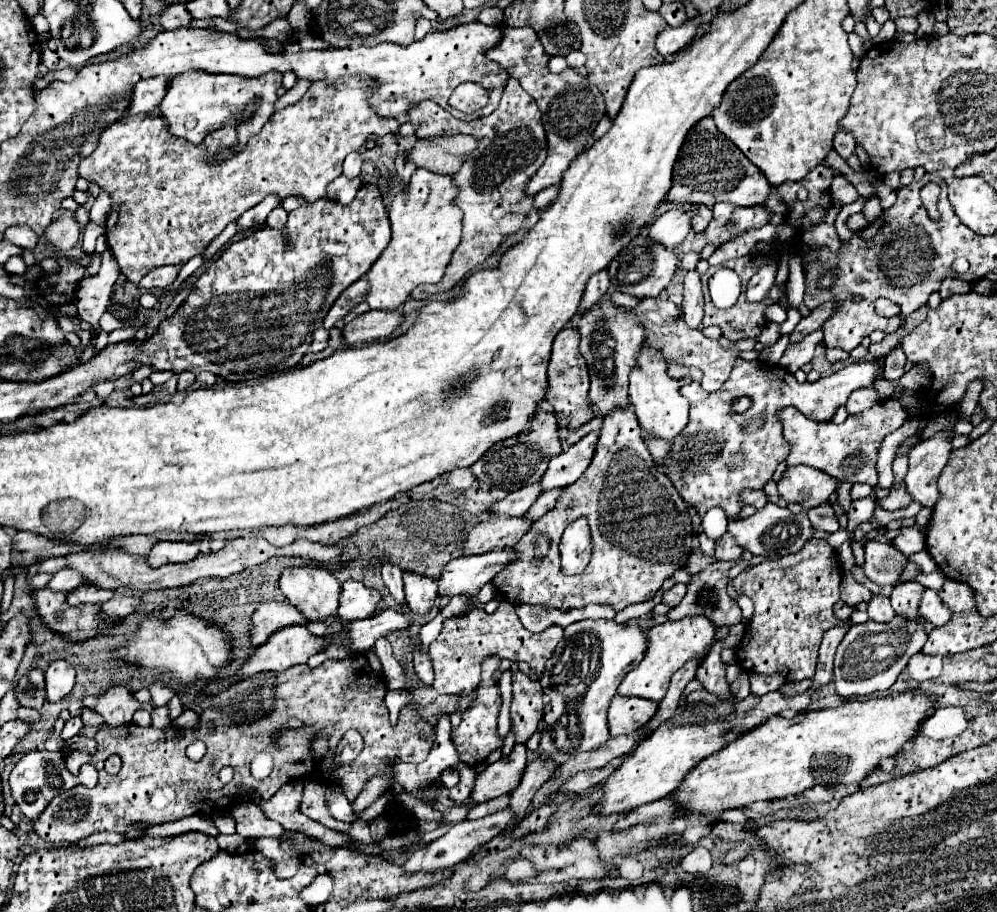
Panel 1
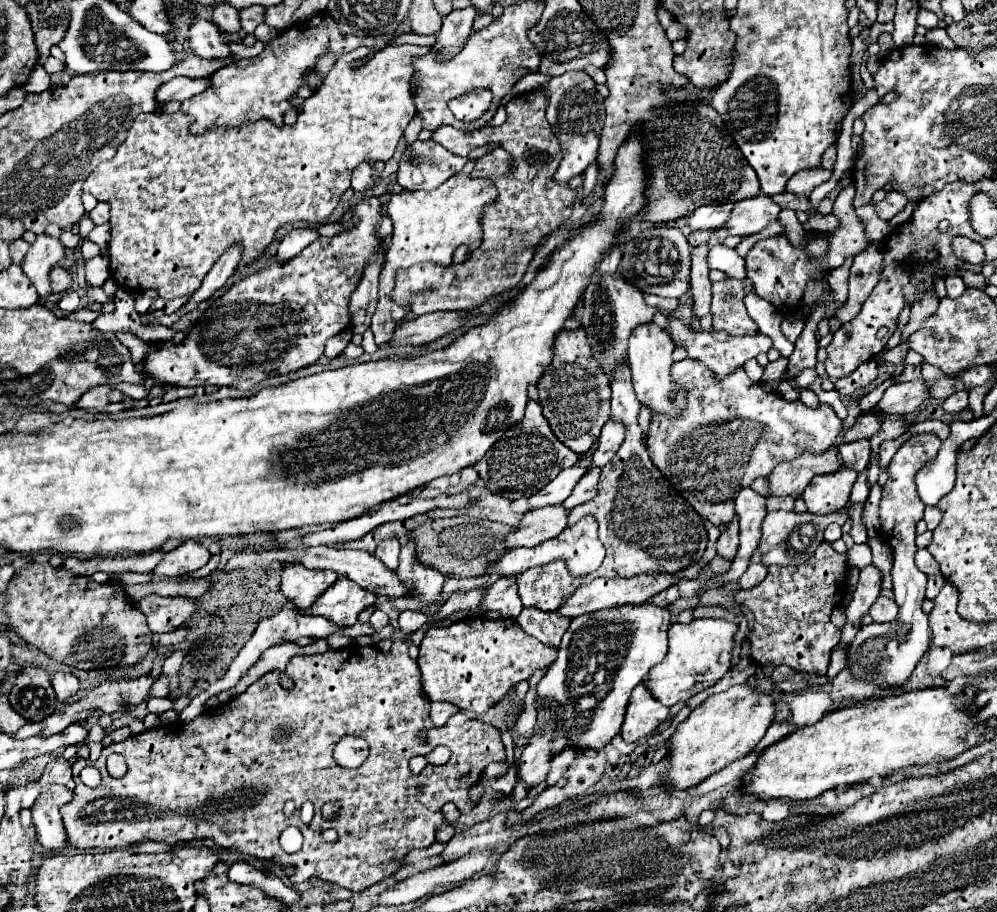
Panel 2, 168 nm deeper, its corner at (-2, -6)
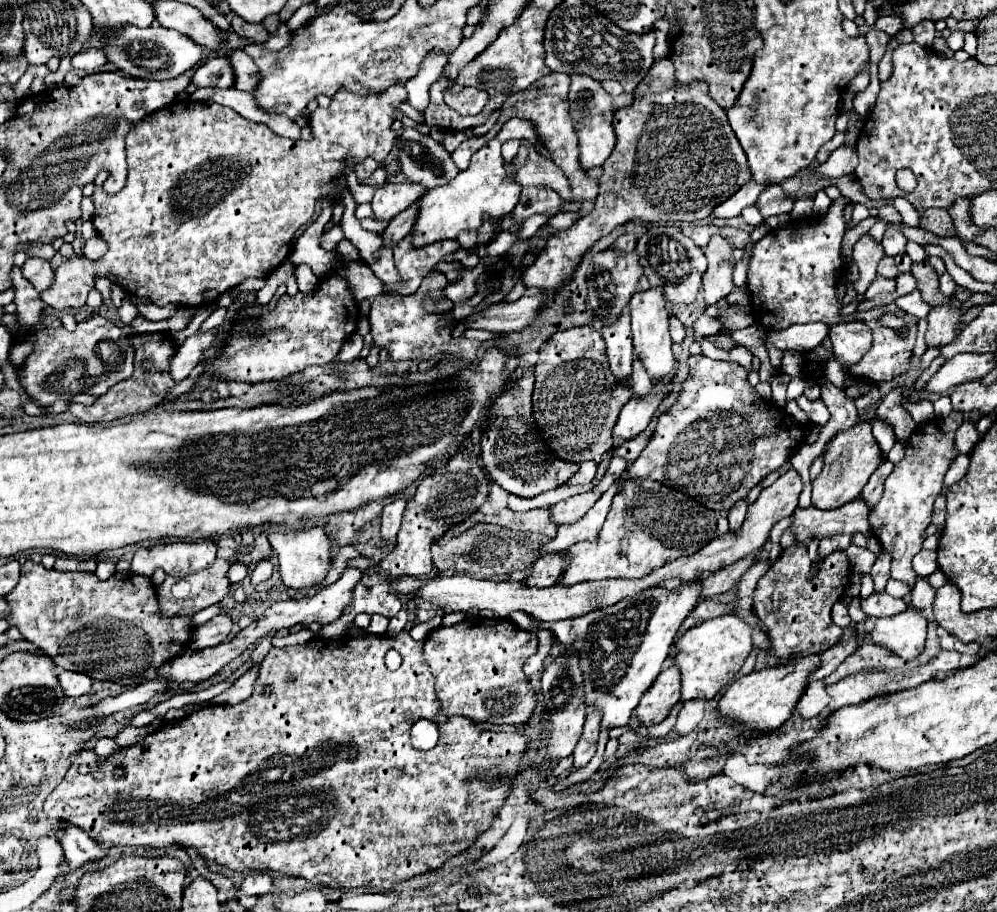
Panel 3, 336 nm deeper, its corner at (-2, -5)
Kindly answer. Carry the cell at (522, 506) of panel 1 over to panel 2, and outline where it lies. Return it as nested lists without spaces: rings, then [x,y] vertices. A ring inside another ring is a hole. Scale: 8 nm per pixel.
[[[569,467],[565,471],[561,471],[547,487],[543,487],[539,493],[529,497],[529,509],[541,509],[541,507],[549,507],[549,505],[557,505],[561,501],[565,501],[569,497],[569,493],[573,491],[573,487],[577,485],[577,481],[587,473],[585,467]]]

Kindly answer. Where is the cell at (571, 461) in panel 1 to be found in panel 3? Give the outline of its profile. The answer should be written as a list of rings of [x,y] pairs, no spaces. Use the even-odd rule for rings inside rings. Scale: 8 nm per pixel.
[[[661,378],[661,382],[651,382],[651,390],[647,396],[631,398],[627,406],[623,406],[619,420],[613,428],[613,436],[621,442],[621,440],[631,440],[637,434],[641,434],[651,422],[663,398],[671,394],[671,390],[673,390],[673,380],[669,378]]]

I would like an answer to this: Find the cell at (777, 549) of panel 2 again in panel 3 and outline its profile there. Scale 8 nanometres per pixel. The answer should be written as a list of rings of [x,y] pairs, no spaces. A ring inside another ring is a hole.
[[[857,498],[837,510],[819,510],[815,506],[799,508],[793,514],[791,530],[797,536],[797,542],[809,546],[813,538],[829,538],[837,534],[855,536],[857,532],[863,536],[871,536],[871,522],[869,522],[871,506]]]

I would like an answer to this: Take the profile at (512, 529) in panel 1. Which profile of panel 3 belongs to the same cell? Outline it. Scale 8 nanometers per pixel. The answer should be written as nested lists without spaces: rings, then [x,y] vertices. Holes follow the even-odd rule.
[[[589,492],[589,494],[579,494],[569,500],[563,500],[551,508],[551,518],[557,524],[577,522],[579,518],[583,518],[583,514],[587,514],[593,508],[593,504],[599,500],[599,496],[601,494],[597,494],[597,492]]]

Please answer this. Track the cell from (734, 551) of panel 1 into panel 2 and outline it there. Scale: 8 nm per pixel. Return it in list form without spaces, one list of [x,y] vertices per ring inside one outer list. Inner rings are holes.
[[[737,517],[727,525],[727,531],[721,533],[719,541],[717,541],[717,555],[733,561],[737,555],[737,547],[739,547],[739,521]]]

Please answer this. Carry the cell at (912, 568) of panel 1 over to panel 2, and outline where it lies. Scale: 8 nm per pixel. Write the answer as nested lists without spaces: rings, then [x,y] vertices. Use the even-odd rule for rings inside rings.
[[[923,433],[907,439],[899,451],[893,455],[887,471],[889,471],[889,481],[883,485],[883,497],[881,497],[881,529],[883,529],[883,539],[891,545],[893,549],[893,593],[894,600],[898,605],[899,613],[895,621],[891,623],[871,623],[863,625],[855,639],[851,641],[847,649],[847,667],[853,671],[853,675],[861,681],[873,683],[881,689],[889,687],[901,687],[927,647],[931,645],[931,635],[929,635],[929,625],[927,625],[927,615],[921,609],[923,597],[925,597],[925,587],[927,587],[927,575],[917,569],[915,565],[915,523],[923,517],[925,503],[919,499],[913,475],[925,461],[937,455],[937,449],[941,447],[941,439],[933,433]]]

